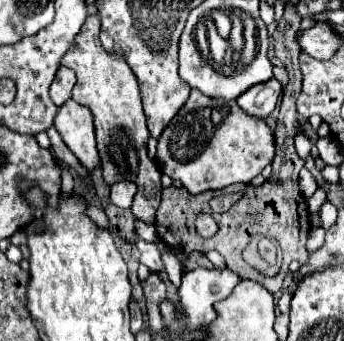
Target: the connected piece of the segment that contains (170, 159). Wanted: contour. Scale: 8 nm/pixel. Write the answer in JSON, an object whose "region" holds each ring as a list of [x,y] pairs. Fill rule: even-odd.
{"region":[[[191,89],[185,107],[165,127],[157,143],[155,161],[161,173],[175,181],[181,181],[183,187],[187,187],[187,191],[193,195],[209,189],[223,189],[231,183],[251,183],[251,179],[257,177],[265,165],[271,165],[275,157],[275,135],[265,119],[247,115],[235,101],[223,101],[221,105],[211,105],[211,103],[213,101],[205,97],[201,91]]]}

